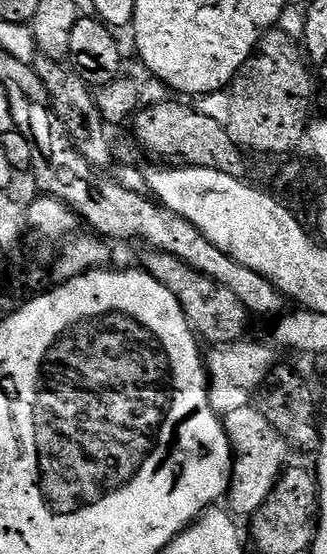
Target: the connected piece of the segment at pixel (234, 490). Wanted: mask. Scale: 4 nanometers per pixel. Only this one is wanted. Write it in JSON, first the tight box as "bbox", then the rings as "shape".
{"bbox":[223,404,287,516],"shape":[[[250,404],[235,412],[227,412],[223,415],[223,421],[233,457],[227,506],[234,515],[251,516],[263,508],[267,496],[271,496],[277,479],[281,477],[282,470],[286,469],[287,447],[279,432],[271,428],[271,423],[264,418],[263,412],[257,410],[256,405]]]}

